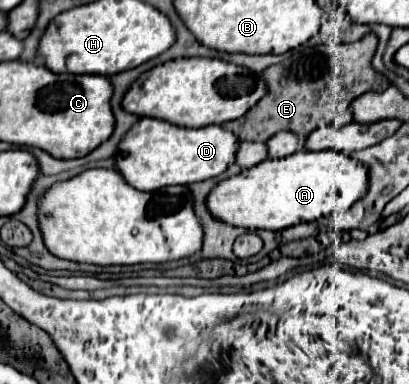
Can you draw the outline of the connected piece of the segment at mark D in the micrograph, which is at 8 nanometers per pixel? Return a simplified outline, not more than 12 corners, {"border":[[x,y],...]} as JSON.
{"border":[[141,117],[117,167],[139,191],[191,185],[235,163],[221,125]]}

